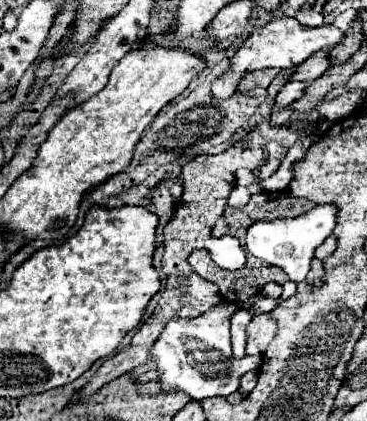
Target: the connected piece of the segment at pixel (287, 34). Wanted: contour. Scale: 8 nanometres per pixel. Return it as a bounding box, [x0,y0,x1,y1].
[213,18,343,98]

